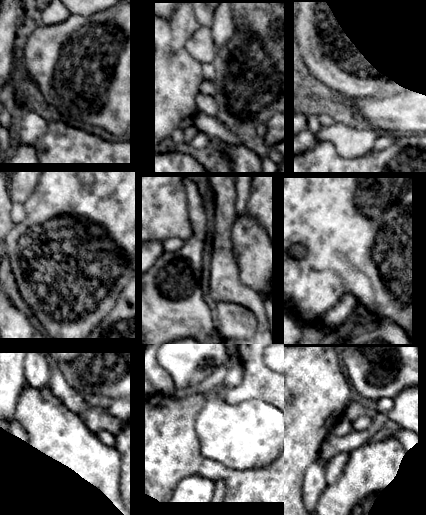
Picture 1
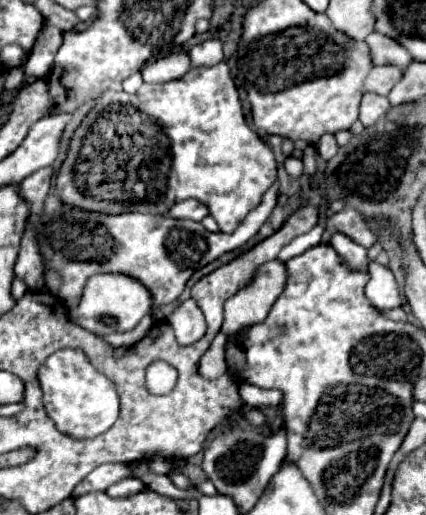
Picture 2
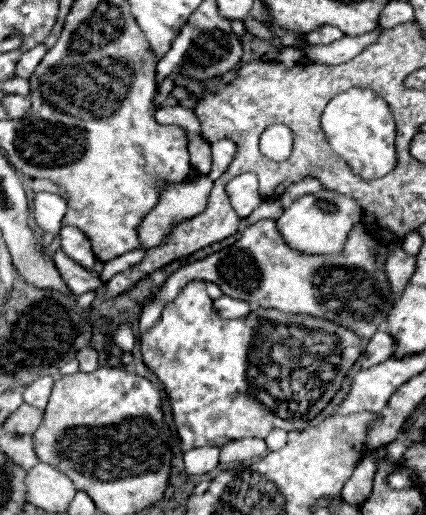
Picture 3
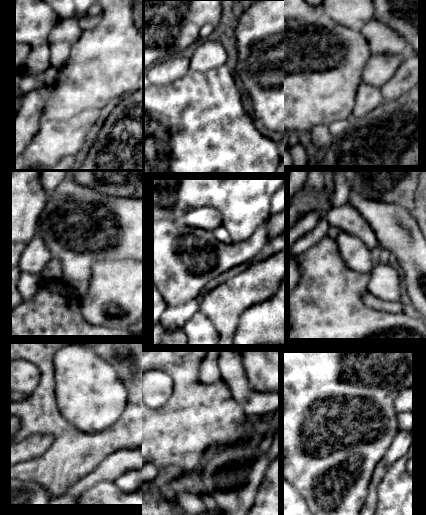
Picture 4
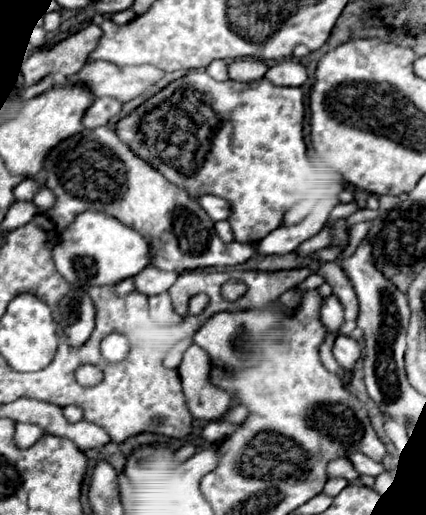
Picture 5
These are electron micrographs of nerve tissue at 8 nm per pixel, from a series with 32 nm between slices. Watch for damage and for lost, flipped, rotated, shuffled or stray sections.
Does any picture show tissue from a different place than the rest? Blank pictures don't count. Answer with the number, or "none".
none

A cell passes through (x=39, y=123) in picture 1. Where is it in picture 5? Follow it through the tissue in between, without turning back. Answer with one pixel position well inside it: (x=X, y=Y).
(x=291, y=74)

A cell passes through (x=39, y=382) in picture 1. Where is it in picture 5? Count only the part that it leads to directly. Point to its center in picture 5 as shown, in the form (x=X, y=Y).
(x=104, y=110)

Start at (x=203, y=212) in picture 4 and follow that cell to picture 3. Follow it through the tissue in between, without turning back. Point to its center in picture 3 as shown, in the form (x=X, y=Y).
(x=228, y=307)

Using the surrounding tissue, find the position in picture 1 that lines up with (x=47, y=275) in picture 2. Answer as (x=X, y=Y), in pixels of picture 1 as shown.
(x=115, y=410)

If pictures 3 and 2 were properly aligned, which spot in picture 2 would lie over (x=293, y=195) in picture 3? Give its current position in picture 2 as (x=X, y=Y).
(x=139, y=327)

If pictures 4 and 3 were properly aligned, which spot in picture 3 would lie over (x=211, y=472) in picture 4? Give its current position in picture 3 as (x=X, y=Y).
(x=229, y=53)

